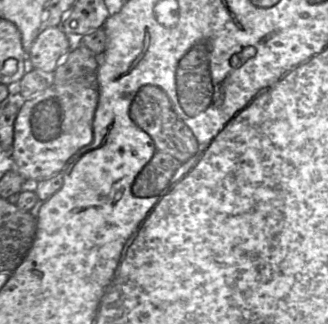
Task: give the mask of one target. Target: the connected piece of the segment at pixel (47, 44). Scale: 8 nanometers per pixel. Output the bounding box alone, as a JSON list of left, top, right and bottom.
[27,26,71,74]

